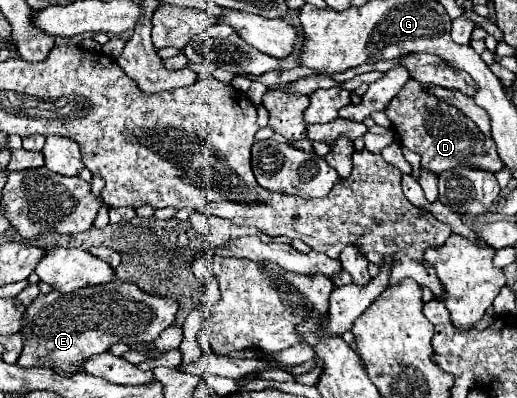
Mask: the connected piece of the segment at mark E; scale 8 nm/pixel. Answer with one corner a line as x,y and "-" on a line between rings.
108,282
104,286
88,286
78,292
40,294
24,314
22,338
24,350
18,360
22,368
54,368
60,366
74,374
78,366
94,354
108,352
112,344
152,342
158,334
174,326
178,302
174,298
158,298
134,286
132,282

